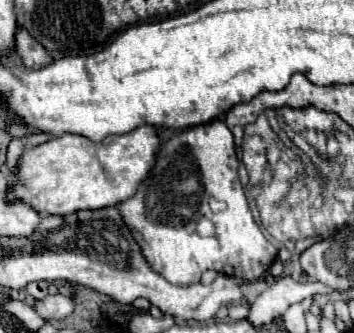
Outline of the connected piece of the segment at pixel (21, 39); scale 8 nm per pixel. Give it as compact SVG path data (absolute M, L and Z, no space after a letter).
M24 28L16 34L16 54L28 68L44 68L46 64L52 64L52 56Z

